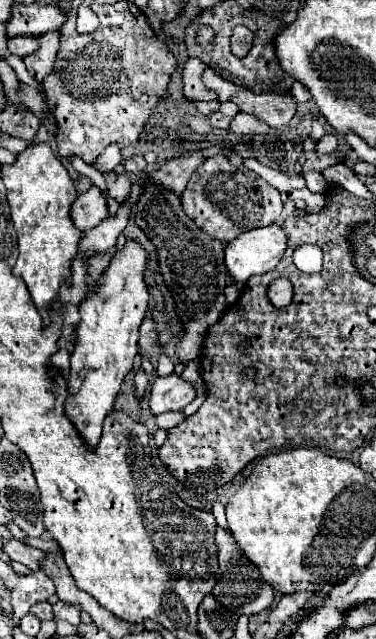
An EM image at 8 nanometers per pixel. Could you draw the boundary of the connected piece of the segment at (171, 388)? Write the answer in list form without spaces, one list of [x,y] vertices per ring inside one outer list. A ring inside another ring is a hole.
[[[169,374],[153,382],[149,394],[149,408],[153,416],[159,416],[163,412],[183,410],[193,398],[195,398],[195,388],[191,386],[191,382],[181,380],[181,376]]]

